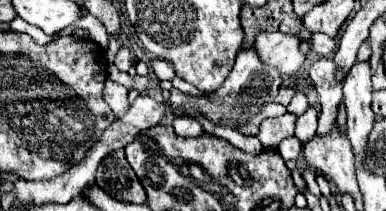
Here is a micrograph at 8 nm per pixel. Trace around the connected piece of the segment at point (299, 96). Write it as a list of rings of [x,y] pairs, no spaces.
[[[297,89],[297,91],[295,91],[293,101],[287,105],[287,111],[295,113],[295,115],[303,115],[303,111],[307,111],[307,107],[309,107],[309,99],[307,99],[305,91]]]

